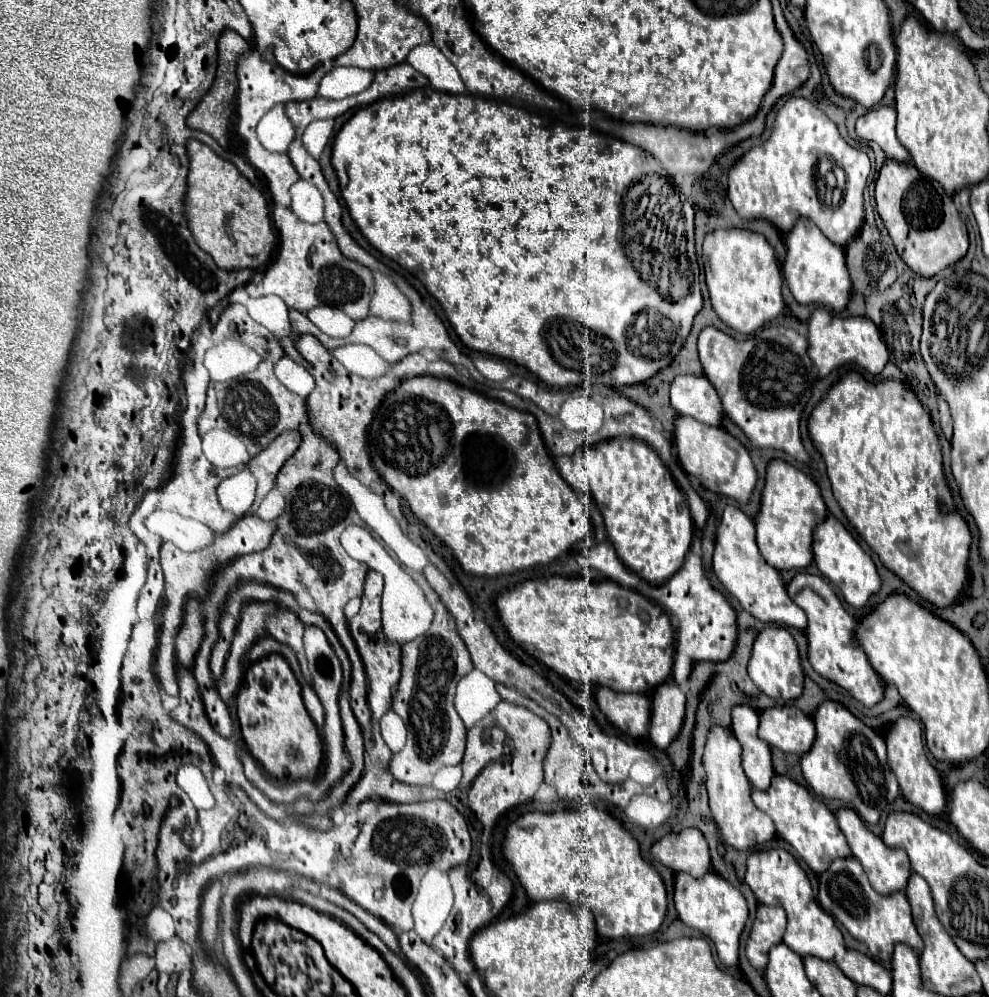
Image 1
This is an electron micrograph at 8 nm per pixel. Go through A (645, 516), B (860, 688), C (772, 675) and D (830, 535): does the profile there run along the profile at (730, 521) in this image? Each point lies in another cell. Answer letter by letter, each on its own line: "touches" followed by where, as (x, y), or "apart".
A: apart
B: touches (797, 606)
C: touches (779, 624)
D: apart

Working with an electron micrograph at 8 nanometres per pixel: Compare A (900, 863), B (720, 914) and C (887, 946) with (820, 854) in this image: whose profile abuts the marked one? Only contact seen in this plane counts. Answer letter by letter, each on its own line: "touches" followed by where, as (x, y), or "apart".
A: touches (842, 833)
B: apart
C: touches (833, 861)

